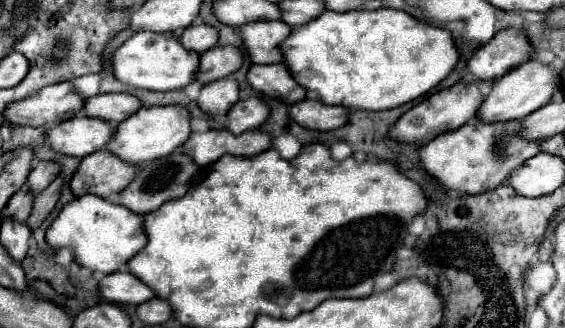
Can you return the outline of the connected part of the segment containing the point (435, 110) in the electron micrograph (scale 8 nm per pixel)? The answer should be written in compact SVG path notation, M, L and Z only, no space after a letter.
M458 82L454 84L452 88L448 90L440 90L440 92L434 92L430 98L422 100L420 104L416 104L414 108L410 108L406 114L402 114L390 128L390 138L396 140L396 142L406 142L406 144L420 144L420 142L428 142L432 138L436 138L438 134L444 134L444 132L452 132L460 126L464 126L466 122L470 122L472 118L476 118L476 112L482 104L484 96L480 94L478 86L472 82L472 84L466 84L466 82Z

